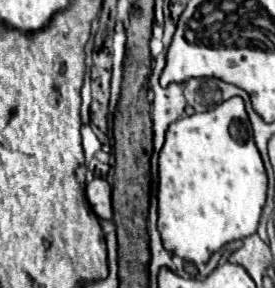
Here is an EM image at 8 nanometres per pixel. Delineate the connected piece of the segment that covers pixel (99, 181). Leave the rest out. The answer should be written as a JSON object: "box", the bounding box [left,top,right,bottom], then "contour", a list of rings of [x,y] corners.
{"box":[87,178,113,220],"contour":[[[95,178],[93,182],[87,184],[87,200],[93,208],[93,212],[101,220],[111,220],[113,218],[113,208],[111,208],[111,186],[103,178]]]}

